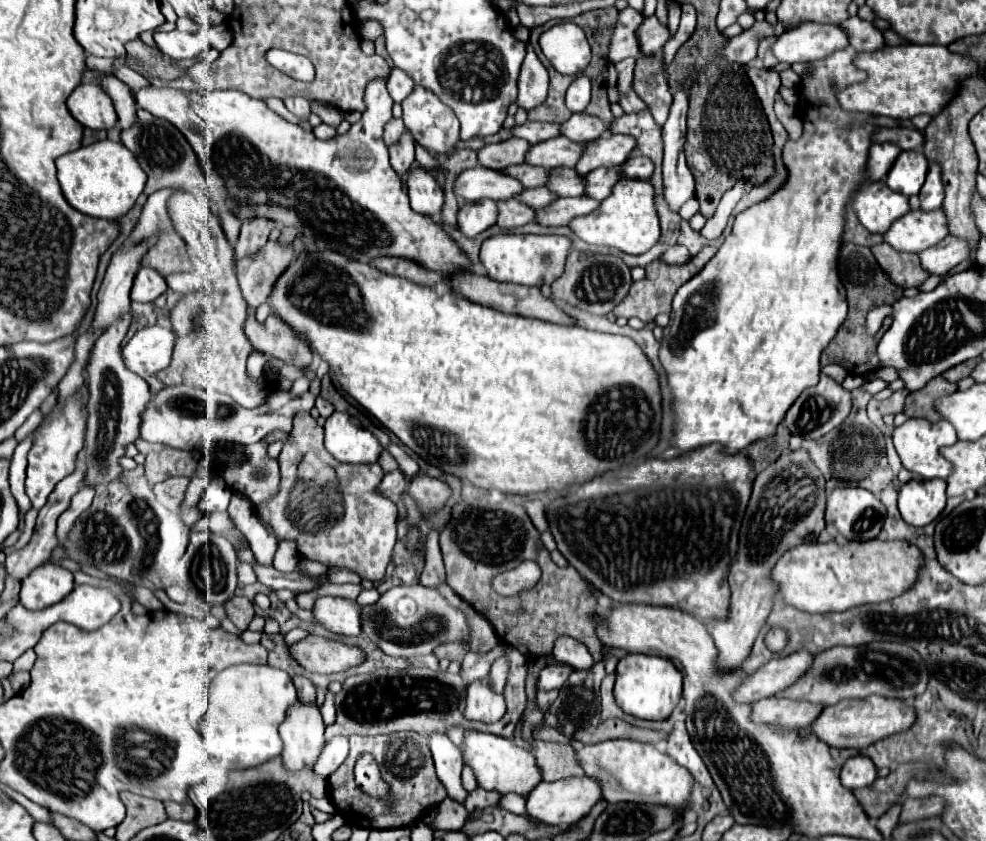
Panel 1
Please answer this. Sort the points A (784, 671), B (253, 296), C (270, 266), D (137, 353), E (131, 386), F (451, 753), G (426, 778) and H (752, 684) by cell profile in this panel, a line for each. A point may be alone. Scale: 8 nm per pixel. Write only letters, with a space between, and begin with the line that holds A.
A H
B C
D
E
F
G

